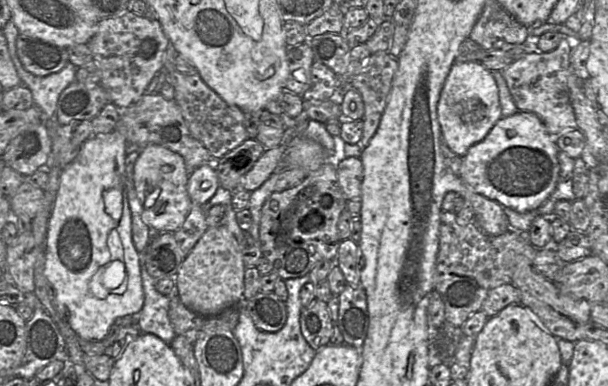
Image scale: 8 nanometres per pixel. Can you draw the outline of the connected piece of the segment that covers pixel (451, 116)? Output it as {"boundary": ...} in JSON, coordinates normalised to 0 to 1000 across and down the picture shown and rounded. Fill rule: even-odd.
{"boundary":[[[788,161],[747,163],[730,212],[719,272],[720,313],[725,332],[727,363],[737,383],[757,407],[763,407],[770,386],[793,365],[816,316],[826,306],[819,254],[819,228],[809,187]]]}

